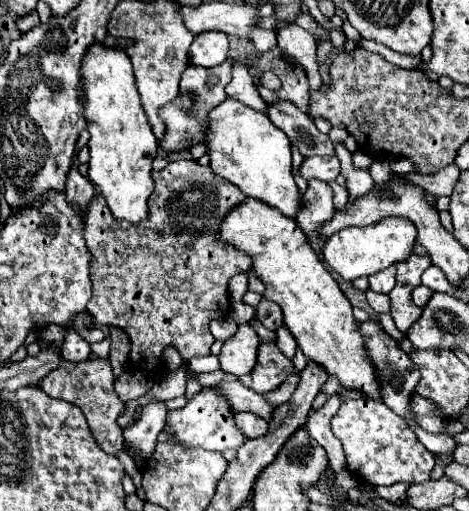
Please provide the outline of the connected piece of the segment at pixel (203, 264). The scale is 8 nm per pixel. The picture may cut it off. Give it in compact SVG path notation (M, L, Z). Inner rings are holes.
M178 160L178 162L170 162L164 170L160 172L152 172L152 178L154 178L154 190L152 194L148 196L148 218L142 220L142 222L136 222L136 224L130 224L126 220L116 220L110 212L108 206L102 206L104 204L104 196L102 194L96 194L88 208L86 208L86 216L84 216L84 240L86 240L86 246L88 250L92 252L92 262L90 262L90 280L92 280L92 298L88 302L88 312L92 314L94 322L96 324L108 324L108 326L118 326L122 328L128 336L130 336L130 342L132 342L132 348L130 348L130 364L134 368L140 368L140 370L146 370L146 372L154 372L160 362L162 362L162 350L168 346L168 344L174 344L182 358L184 360L192 360L194 356L206 356L210 354L210 346L214 342L214 336L210 334L208 330L208 324L214 320L214 318L222 318L222 316L228 316L228 310L230 310L230 300L228 300L228 280L240 272L250 272L250 266L252 266L252 256L234 248L232 244L228 242L220 242L218 240L218 230L220 230L220 224L224 222L224 218L228 216L230 210L234 210L236 206L242 204L242 200L246 200L244 192L236 186L236 184L230 184L228 180L222 180L220 176L216 176L212 172L210 166L202 166L198 164L196 160Z

